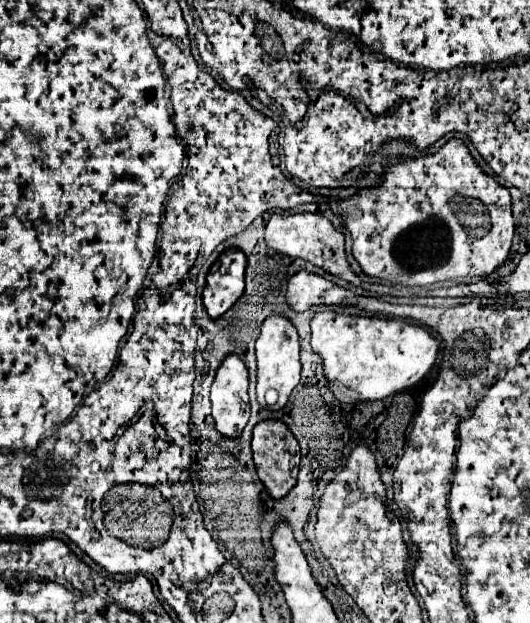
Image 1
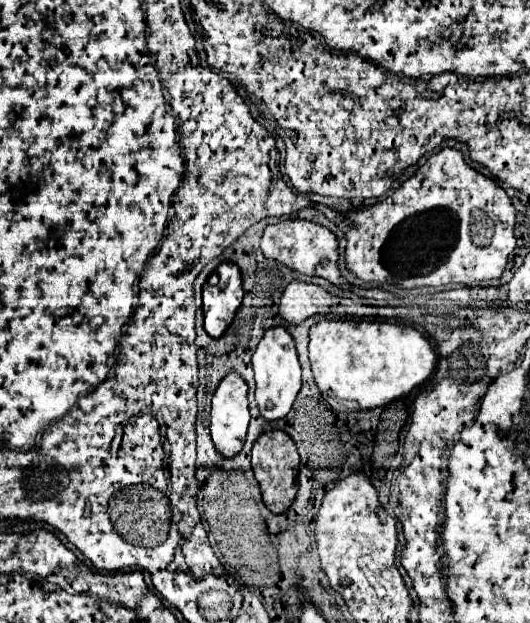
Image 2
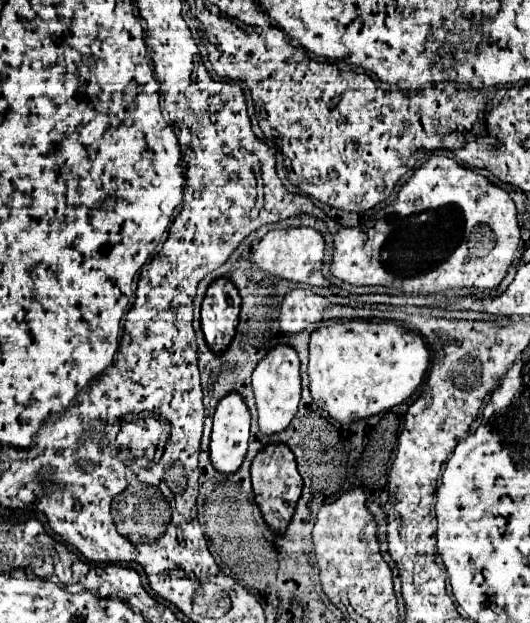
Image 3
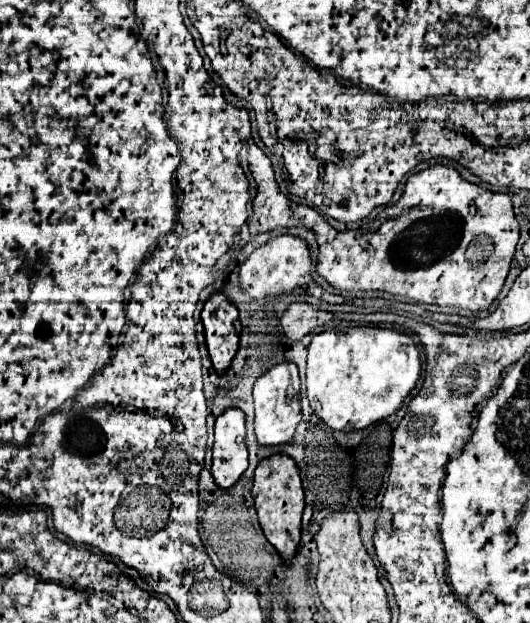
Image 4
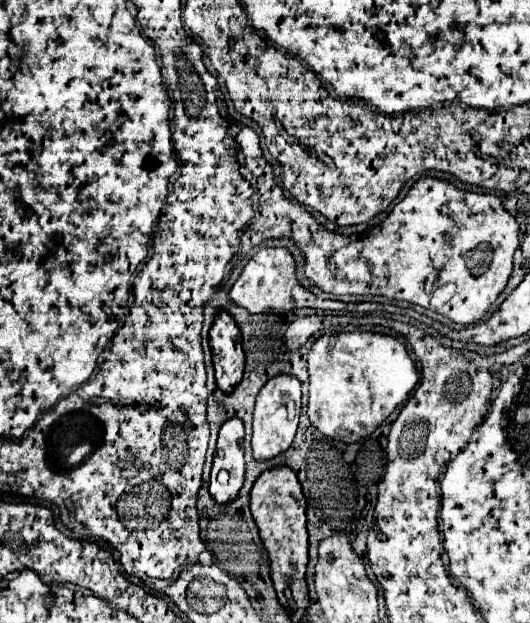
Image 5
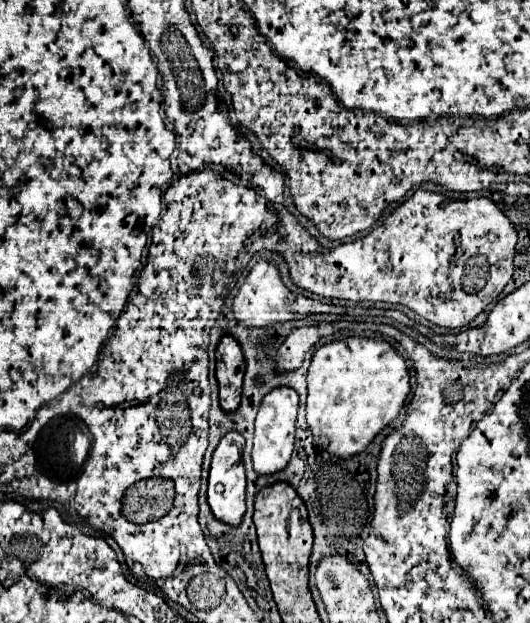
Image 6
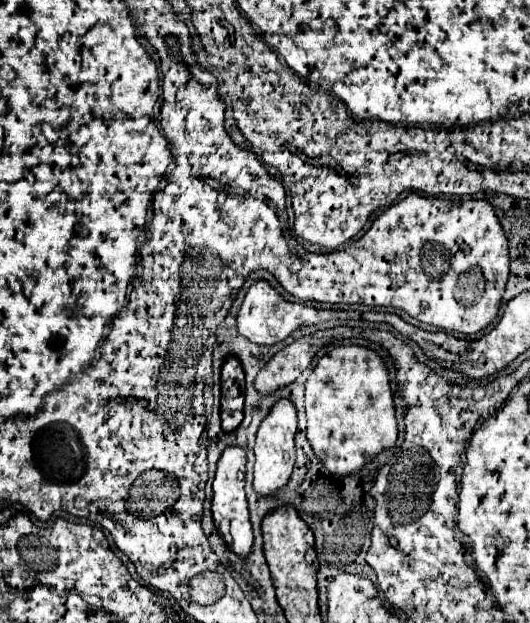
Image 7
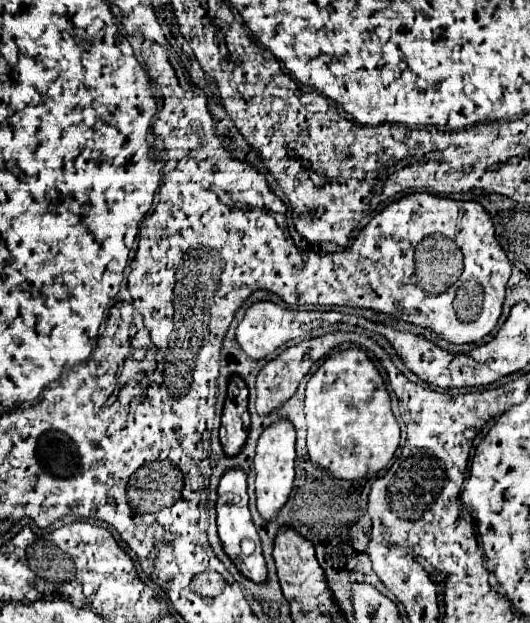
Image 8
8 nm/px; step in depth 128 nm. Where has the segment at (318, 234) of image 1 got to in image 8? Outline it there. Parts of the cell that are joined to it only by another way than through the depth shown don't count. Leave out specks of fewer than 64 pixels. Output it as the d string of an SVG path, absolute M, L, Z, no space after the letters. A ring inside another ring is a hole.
M266 300L254 302L246 310L242 322L236 328L236 340L238 340L238 344L242 346L242 350L248 356L260 360L260 358L272 354L276 348L284 346L288 340L302 336L310 328L316 328L326 318L324 314L326 312L302 312L302 310L296 312L296 310L286 310L286 308L282 308L282 306L274 304L274 302L266 302Z

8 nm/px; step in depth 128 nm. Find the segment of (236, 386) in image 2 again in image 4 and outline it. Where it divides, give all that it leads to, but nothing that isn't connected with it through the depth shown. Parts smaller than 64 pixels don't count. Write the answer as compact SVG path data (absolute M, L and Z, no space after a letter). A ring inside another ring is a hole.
M240 408L224 410L214 424L212 476L220 488L230 488L248 468L246 416Z

